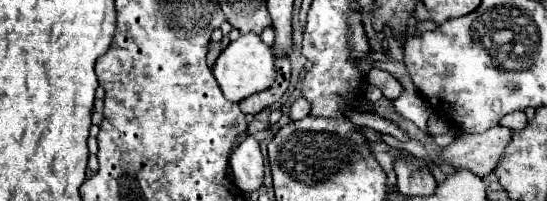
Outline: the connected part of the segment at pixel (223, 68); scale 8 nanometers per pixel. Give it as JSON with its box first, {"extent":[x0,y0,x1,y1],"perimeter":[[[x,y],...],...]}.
{"extent":[213,34,275,102],"perimeter":[[[245,34],[239,36],[235,42],[231,42],[213,64],[213,74],[221,86],[221,92],[231,102],[241,102],[243,98],[261,92],[275,82],[275,66],[273,66],[273,50],[257,36],[257,34]]]}

